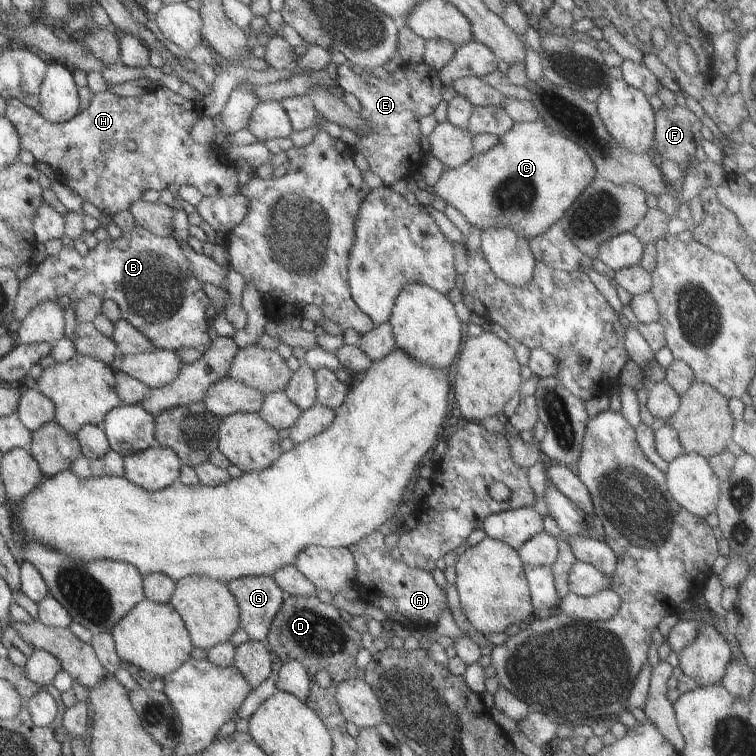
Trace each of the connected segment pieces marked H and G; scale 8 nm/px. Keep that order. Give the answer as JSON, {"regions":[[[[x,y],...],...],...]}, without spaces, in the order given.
{"regions":[[[[162,87],[127,98],[108,91],[96,92],[91,96],[87,108],[63,123],[49,123],[35,109],[15,99],[6,100],[2,116],[15,128],[20,150],[31,153],[37,162],[49,164],[57,180],[63,180],[83,203],[87,202],[99,211],[113,215],[128,210],[144,191],[152,189],[161,192],[171,183],[179,187],[189,185],[203,197],[235,194],[238,190],[235,165],[227,161],[222,148],[214,144],[197,144],[189,137],[189,128],[199,120],[200,112],[199,106],[190,97]]],[[[269,576],[239,577],[231,580],[226,586],[231,596],[235,598],[235,602],[237,602],[239,628],[247,634],[247,640],[265,642],[269,624],[275,617],[275,612],[279,610],[279,606],[283,604],[286,595],[277,587],[273,578]]]]}

